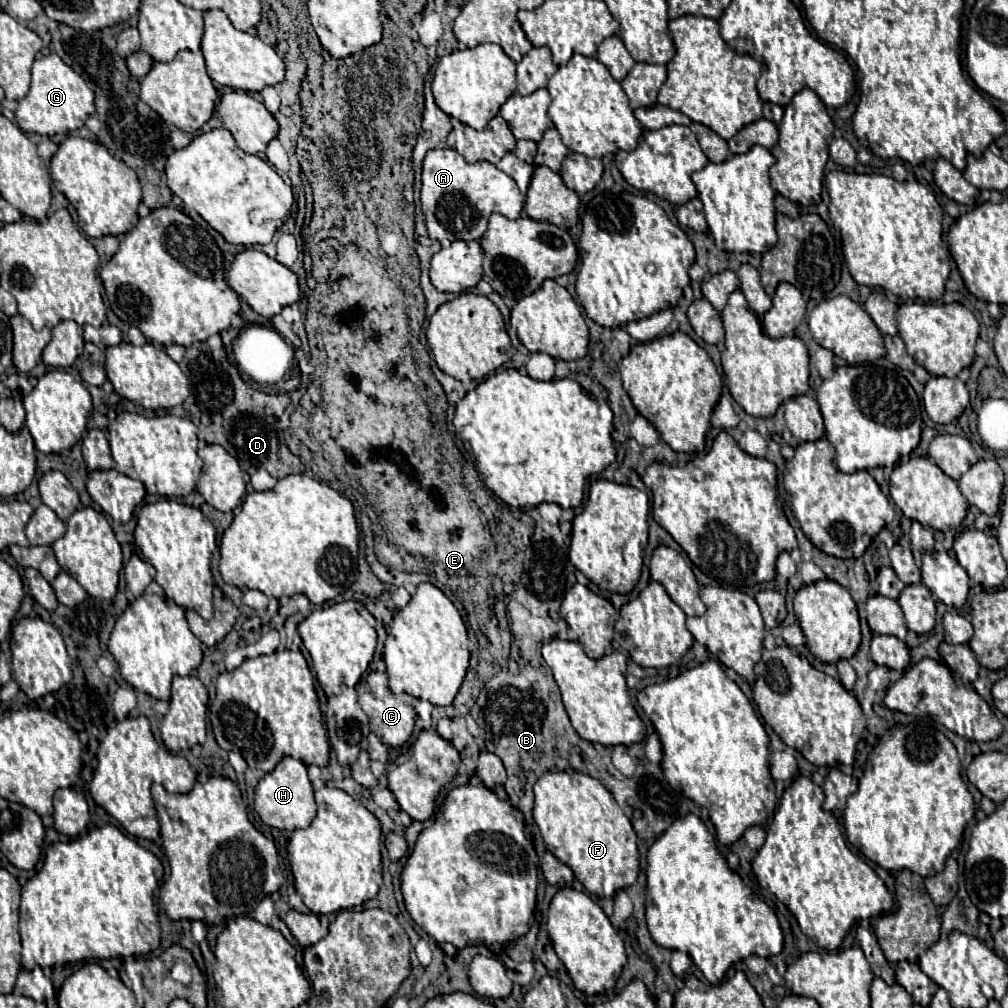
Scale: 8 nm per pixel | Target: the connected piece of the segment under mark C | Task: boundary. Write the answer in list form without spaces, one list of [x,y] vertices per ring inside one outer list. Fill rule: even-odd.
[[[381,672],[367,674],[367,684],[365,684],[363,694],[359,696],[359,706],[369,716],[371,730],[381,738],[383,744],[387,744],[391,748],[399,748],[399,746],[407,744],[407,740],[413,734],[413,726],[415,726],[413,698],[409,694],[393,694],[387,686],[387,674],[381,674]]]

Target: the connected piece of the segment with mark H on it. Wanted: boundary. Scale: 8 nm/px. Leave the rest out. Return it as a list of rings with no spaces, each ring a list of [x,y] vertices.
[[[283,758],[273,772],[265,774],[255,788],[255,812],[259,818],[279,830],[297,830],[307,828],[315,818],[315,800],[313,786],[307,778],[307,766],[295,758]]]

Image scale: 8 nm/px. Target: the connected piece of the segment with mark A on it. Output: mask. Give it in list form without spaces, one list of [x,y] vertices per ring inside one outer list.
[[[435,148],[429,150],[423,160],[423,186],[421,186],[421,210],[425,214],[429,238],[439,240],[441,244],[449,244],[455,240],[479,240],[487,230],[487,220],[493,212],[499,212],[507,218],[519,218],[525,204],[525,194],[517,188],[515,180],[501,172],[497,166],[489,162],[469,164],[465,158],[453,148]]]

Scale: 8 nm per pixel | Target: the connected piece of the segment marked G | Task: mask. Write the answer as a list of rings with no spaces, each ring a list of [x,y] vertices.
[[[57,54],[39,56],[33,62],[31,68],[33,80],[27,96],[19,100],[19,106],[15,110],[15,118],[21,130],[55,136],[55,134],[67,134],[73,130],[79,130],[85,120],[95,114],[94,93],[87,81],[73,72]]]

